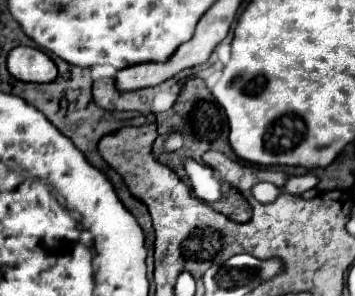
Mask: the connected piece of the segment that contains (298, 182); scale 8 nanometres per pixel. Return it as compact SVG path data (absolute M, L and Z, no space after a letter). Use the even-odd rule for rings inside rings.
M306 174L306 176L290 176L286 186L280 188L279 193L282 191L288 191L293 195L302 195L304 190L310 190L314 188L319 182L317 176L314 174Z

